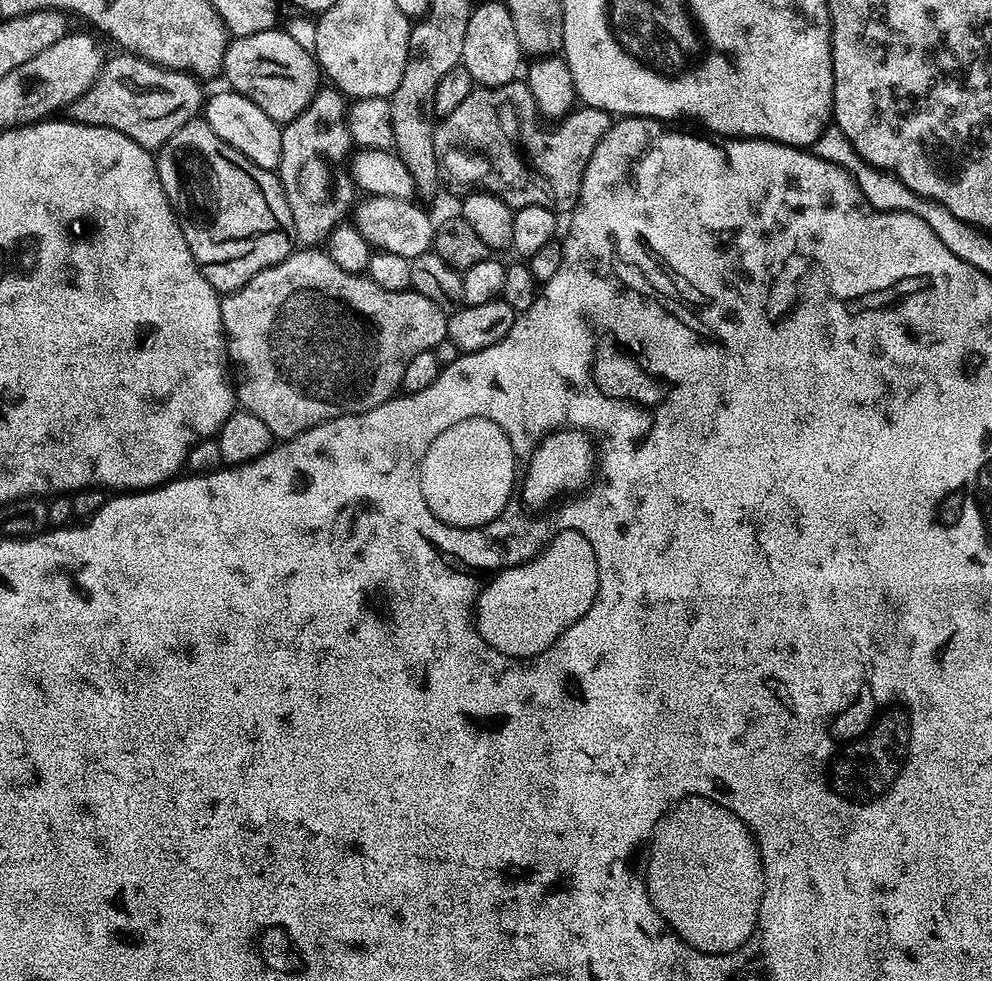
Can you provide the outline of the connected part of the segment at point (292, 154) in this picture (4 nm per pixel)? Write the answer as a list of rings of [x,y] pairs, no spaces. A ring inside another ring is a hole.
[[[335,87],[326,88],[317,91],[310,106],[282,128],[282,158],[278,169],[280,185],[290,206],[290,218],[294,218],[295,243],[308,250],[323,245],[328,235],[347,217],[344,215],[347,212],[349,215],[354,204],[354,185],[346,169],[348,148],[353,147],[352,136],[345,123],[346,100]]]

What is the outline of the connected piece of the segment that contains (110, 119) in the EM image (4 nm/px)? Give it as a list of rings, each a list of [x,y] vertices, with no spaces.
[[[119,55],[105,59],[95,82],[67,106],[67,115],[78,124],[106,126],[126,134],[138,146],[158,150],[186,122],[197,119],[202,108],[201,81],[187,72],[159,68],[141,56]]]

